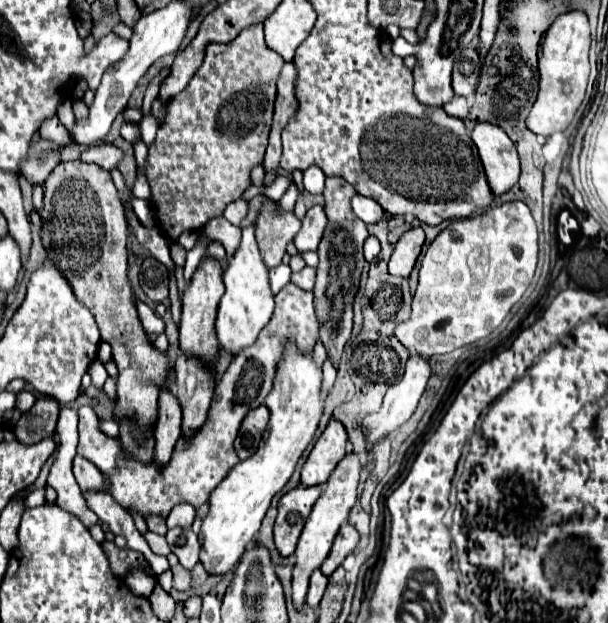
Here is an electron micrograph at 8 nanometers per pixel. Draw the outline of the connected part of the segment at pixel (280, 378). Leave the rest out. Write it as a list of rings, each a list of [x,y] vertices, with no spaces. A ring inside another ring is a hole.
[[[292,344],[288,346],[284,358],[278,364],[276,370],[276,378],[274,378],[274,388],[272,392],[266,396],[266,406],[270,410],[270,422],[264,434],[264,440],[260,442],[258,450],[244,462],[238,462],[228,476],[216,486],[216,490],[210,496],[210,512],[208,516],[202,520],[200,529],[201,550],[199,560],[204,564],[208,574],[226,574],[232,570],[232,566],[242,558],[246,546],[254,540],[256,532],[260,530],[260,522],[274,498],[276,492],[280,492],[286,482],[290,480],[296,462],[300,460],[302,452],[306,450],[306,446],[310,444],[316,426],[320,422],[322,410],[324,410],[324,402],[320,398],[320,382],[322,382],[322,370],[312,362],[310,354],[300,354]]]

